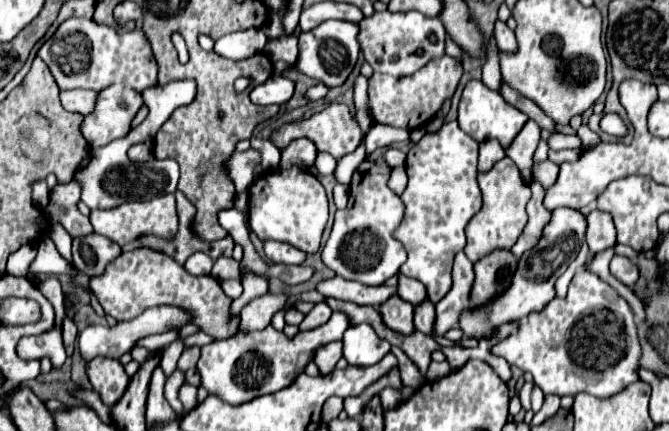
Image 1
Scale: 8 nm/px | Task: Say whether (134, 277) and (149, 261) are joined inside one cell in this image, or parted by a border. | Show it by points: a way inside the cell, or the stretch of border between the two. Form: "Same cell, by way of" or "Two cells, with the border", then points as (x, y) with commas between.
Same cell, by way of (141, 270)

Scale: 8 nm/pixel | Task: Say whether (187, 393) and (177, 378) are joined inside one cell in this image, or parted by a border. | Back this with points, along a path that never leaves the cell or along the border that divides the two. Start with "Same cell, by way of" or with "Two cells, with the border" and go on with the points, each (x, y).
Two cells, with the border (185, 381), (179, 387), (178, 392), (179, 399), (180, 402), (183, 404), (185, 413)

